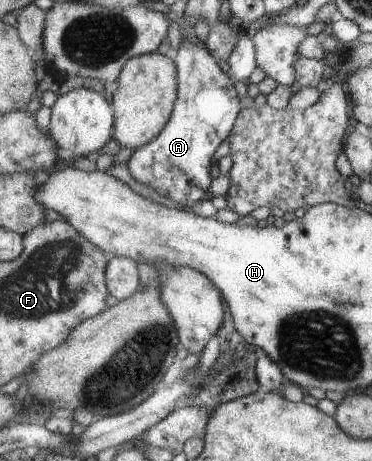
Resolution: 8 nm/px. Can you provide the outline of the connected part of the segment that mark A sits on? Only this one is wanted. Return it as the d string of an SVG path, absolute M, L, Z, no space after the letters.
M189 37L185 39L176 58L179 67L179 98L169 124L165 130L153 142L145 144L134 152L128 166L132 176L163 196L167 196L185 208L195 208L199 202L213 198L211 184L216 176L215 152L221 148L221 144L234 133L238 118L242 113L241 98L237 88L237 82L229 76L221 66L214 54L208 48L208 44Z

